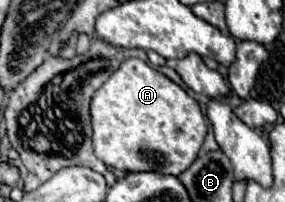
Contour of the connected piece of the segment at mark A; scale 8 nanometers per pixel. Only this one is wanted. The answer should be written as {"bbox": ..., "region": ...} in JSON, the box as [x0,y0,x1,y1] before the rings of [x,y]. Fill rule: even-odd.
{"bbox":[91,58,207,176],"region":[[[127,58],[97,90],[91,120],[95,156],[121,172],[179,176],[195,162],[207,136],[207,122],[197,100],[139,58]]]}

